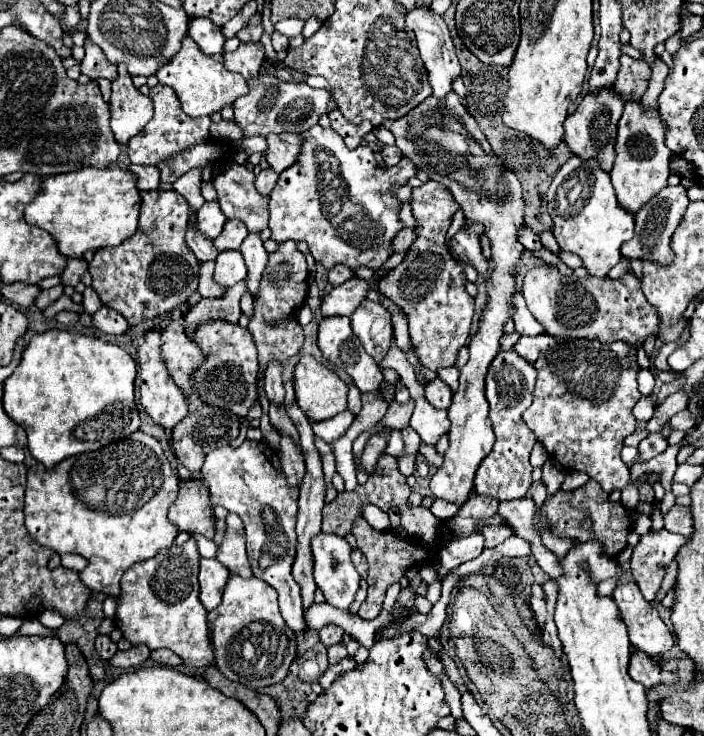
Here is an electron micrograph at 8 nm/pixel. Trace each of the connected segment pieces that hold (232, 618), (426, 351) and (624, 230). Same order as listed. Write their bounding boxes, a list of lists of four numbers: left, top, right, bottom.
[[207,576,297,690],[379,180,475,372],[547,156,635,278]]

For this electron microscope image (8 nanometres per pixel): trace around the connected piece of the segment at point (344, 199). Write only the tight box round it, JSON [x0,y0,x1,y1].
[269,124,415,270]

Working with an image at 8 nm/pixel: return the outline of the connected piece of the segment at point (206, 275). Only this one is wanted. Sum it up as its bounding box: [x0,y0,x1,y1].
[197,260,225,298]

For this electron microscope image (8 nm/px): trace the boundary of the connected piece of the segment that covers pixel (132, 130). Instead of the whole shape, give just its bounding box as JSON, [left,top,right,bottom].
[111,64,153,144]

